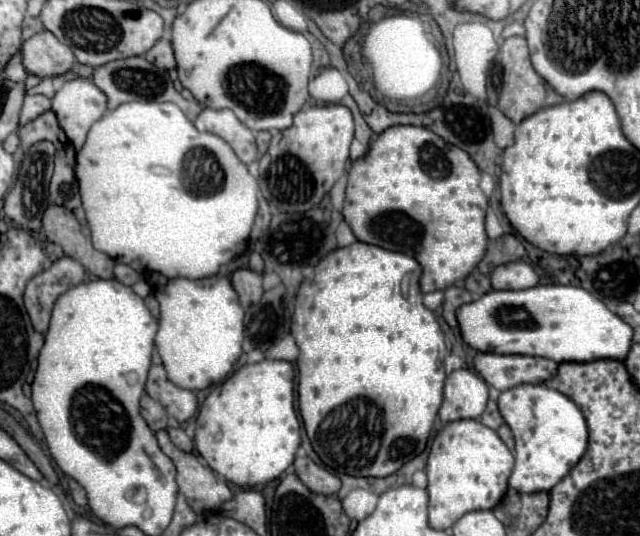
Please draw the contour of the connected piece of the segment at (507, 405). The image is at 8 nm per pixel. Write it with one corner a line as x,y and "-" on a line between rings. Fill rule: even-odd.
524,383
506,389
498,397
498,409
516,439
516,463
510,475
510,487
520,493
550,491
584,455
588,445
586,419
576,403
560,391
538,383

